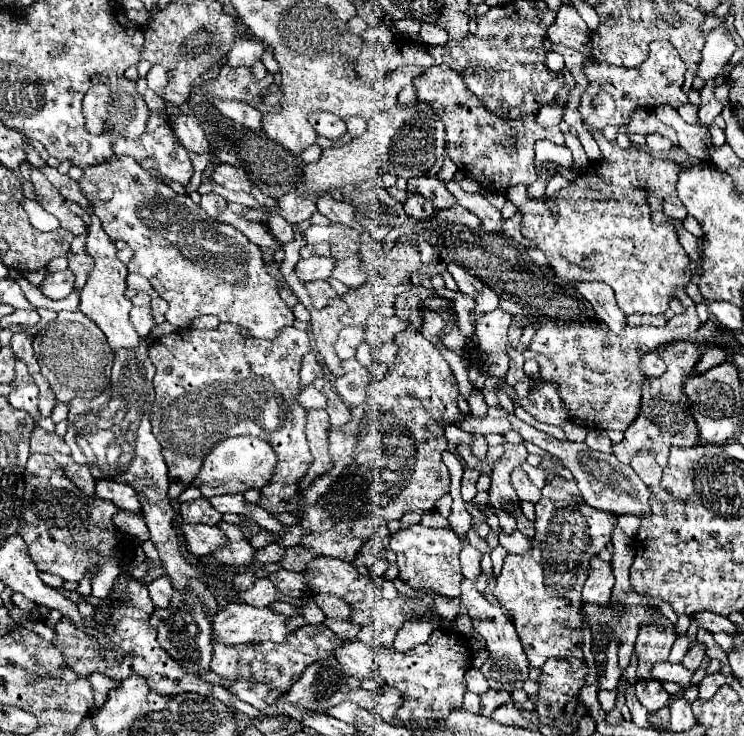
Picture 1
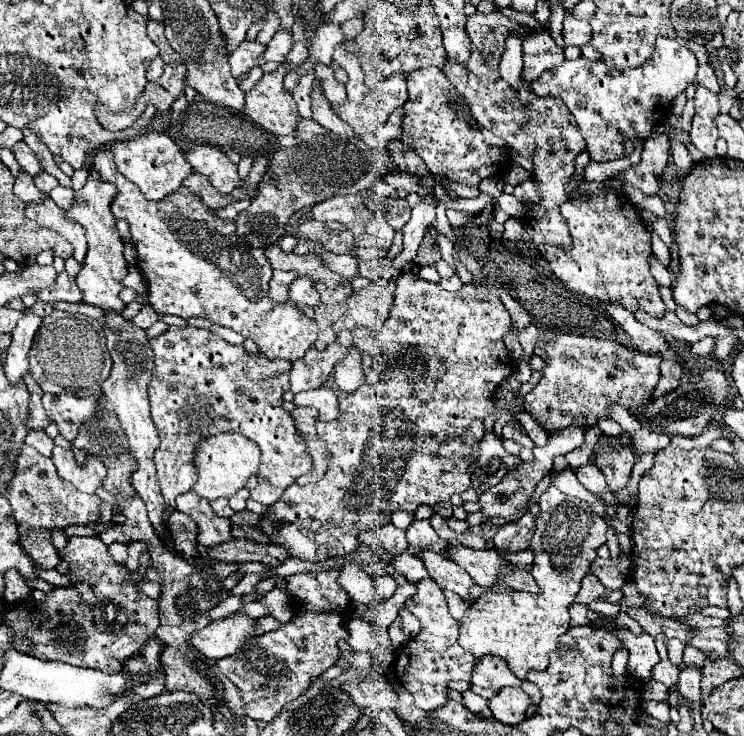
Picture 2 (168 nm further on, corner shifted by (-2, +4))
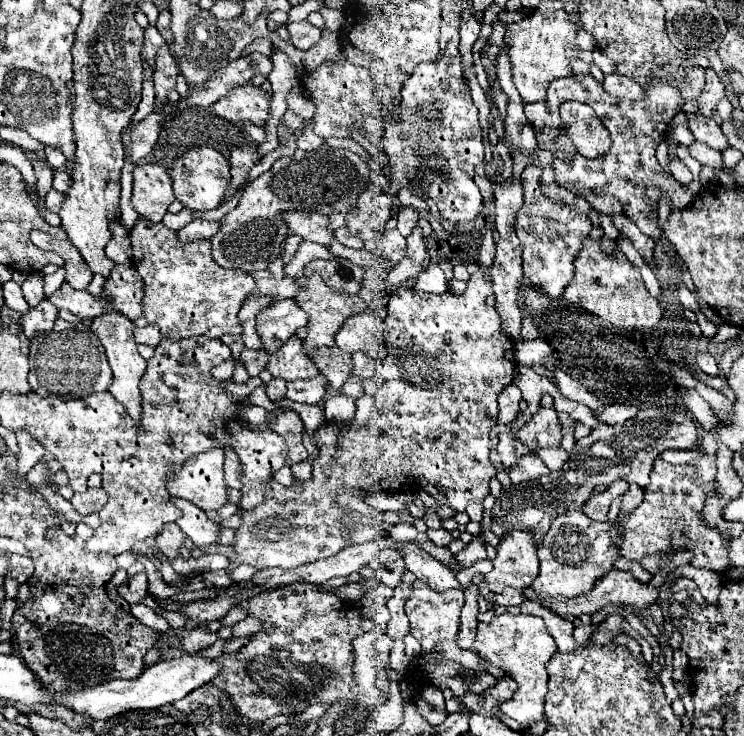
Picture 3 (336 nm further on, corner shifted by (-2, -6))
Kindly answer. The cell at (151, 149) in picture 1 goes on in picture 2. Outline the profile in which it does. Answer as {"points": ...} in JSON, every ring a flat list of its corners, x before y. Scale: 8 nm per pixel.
{"points":[[149,130,135,140,113,142,111,152,115,156,115,164,119,172,127,180,135,182,147,200,161,200,163,196,175,192,183,184,183,180,191,174,191,164,187,162,185,154,165,132,159,130]]}

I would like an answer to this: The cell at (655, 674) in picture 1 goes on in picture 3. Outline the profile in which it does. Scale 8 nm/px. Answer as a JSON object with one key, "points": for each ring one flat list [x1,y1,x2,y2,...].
{"points":[[581,624,581,626,577,626,577,628,573,630,575,644,577,644,577,646,587,644,587,640,591,638,591,632,593,632,593,630,595,630,595,626,591,626,591,624]]}

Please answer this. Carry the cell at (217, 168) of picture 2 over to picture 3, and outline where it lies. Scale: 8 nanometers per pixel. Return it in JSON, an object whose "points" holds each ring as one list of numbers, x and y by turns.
{"points":[[207,146,191,148,185,154,177,156,171,162,171,166,169,166,169,176,173,180,173,194,175,194,175,198,185,208,199,210,199,212,217,208,221,204,223,196,225,196,225,190,227,190,229,182,231,182,229,160,221,152,217,152,213,148,207,148]]}

